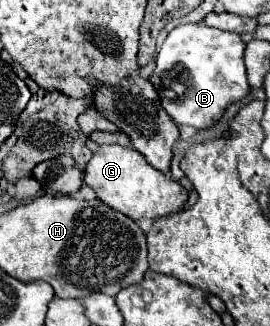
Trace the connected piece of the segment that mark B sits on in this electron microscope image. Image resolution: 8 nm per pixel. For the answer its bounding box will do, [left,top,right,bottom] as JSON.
[149,22,249,130]

